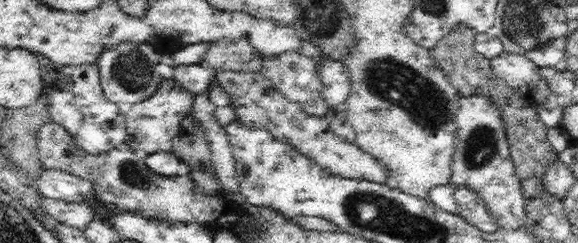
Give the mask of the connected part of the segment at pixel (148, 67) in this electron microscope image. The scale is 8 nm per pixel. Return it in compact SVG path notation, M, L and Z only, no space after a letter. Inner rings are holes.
M123 43L123 45L120 45L117 49L105 51L97 60L97 62L101 64L101 84L103 84L105 97L115 105L137 105L137 103L152 98L164 83L163 75L155 71L161 57L162 54L159 54L153 46L147 43Z

